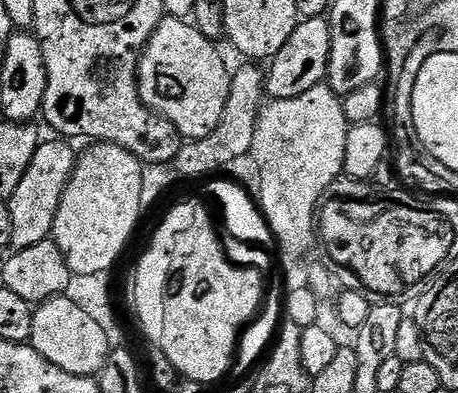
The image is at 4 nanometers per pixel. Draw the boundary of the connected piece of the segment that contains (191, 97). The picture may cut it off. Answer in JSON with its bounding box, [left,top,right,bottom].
[137,18,232,141]

